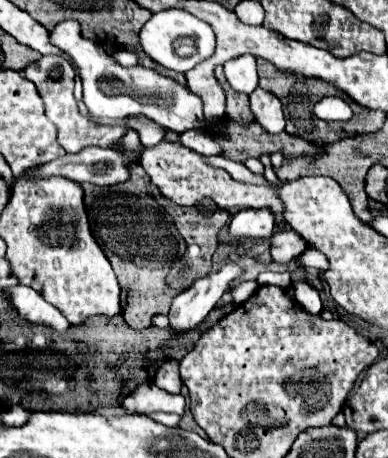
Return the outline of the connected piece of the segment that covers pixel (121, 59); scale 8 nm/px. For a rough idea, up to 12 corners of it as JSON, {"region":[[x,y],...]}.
{"region":[[122,49],[114,55],[124,67],[140,61],[136,49]]}

